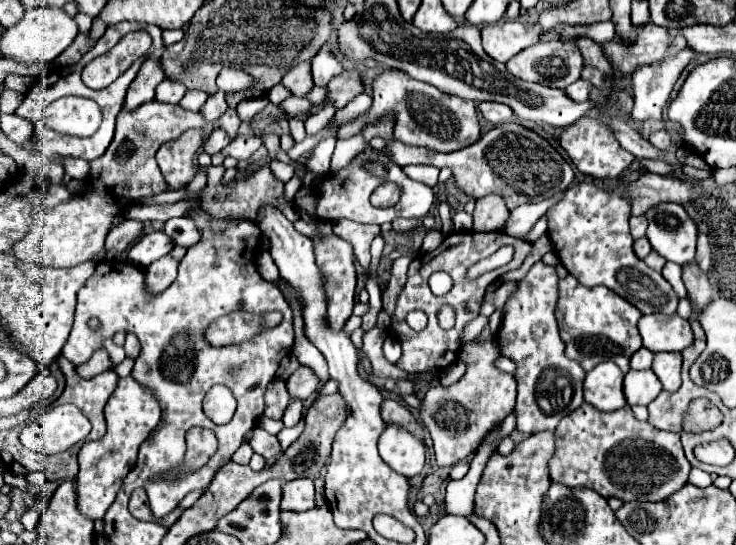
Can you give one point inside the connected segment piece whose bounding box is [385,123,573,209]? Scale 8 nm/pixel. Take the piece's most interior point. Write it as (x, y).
(512, 161)

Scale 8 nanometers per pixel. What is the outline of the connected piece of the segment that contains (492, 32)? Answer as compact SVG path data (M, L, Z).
M503 21L503 23L485 25L481 29L483 49L495 61L507 63L521 49L535 45L539 41L541 33L543 33L543 29L539 25L527 27L527 25L517 23L517 21Z

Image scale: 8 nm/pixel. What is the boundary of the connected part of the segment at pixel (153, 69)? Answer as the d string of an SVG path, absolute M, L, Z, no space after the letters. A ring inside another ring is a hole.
M147 57L145 63L141 65L135 81L131 83L131 89L127 89L127 97L123 101L123 109L131 111L137 109L139 105L147 103L155 95L155 87L163 81L163 69L155 57Z

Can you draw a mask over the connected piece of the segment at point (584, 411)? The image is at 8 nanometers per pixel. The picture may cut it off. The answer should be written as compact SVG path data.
M583 403L575 413L569 413L559 421L555 429L555 453L549 459L549 477L555 483L567 487L589 487L603 497L617 497L621 501L663 501L687 483L691 465L685 459L679 433L659 431L647 421L637 421L631 407L601 413L593 405Z

